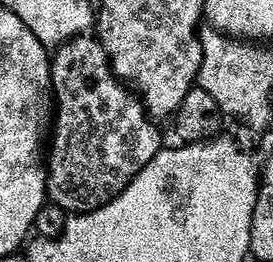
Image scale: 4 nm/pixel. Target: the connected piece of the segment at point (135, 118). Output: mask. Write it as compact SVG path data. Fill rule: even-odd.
M90 35L78 36L54 49L51 77L57 115L53 121L53 139L49 144L48 197L50 203L68 214L96 212L132 187L142 177L145 166L151 165L153 158L161 155L165 141L159 133L160 125L147 115L138 95L116 76L103 45Z

